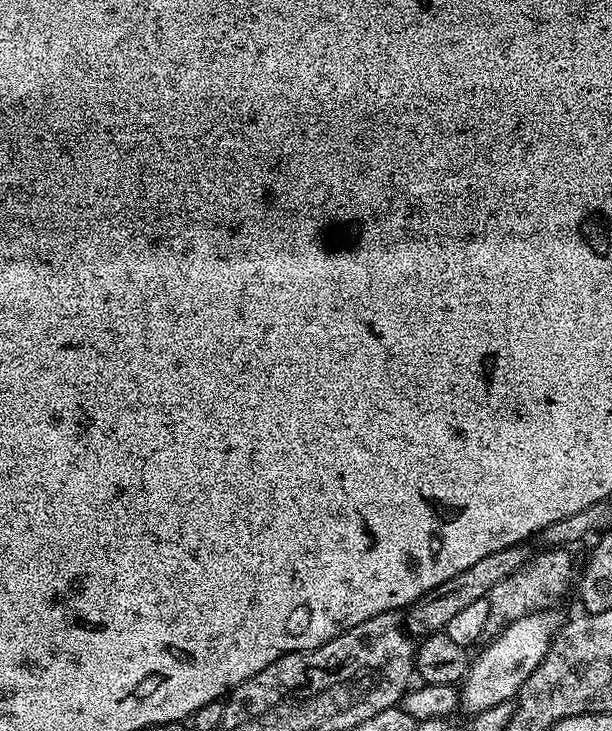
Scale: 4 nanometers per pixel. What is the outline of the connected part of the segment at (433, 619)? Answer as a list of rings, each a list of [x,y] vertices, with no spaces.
[[[523,543],[506,546],[506,550],[494,550],[494,554],[486,554],[486,558],[482,558],[478,562],[474,562],[474,566],[462,570],[462,574],[454,574],[454,578],[442,582],[442,586],[438,586],[427,596],[420,597],[407,609],[407,631],[416,638],[444,631],[450,618],[456,617],[465,606],[478,602],[478,598],[488,597],[490,590],[494,590],[494,586],[498,586],[498,582],[502,582],[502,578],[510,578],[510,574],[514,574],[514,570],[518,570],[527,560],[531,560],[534,552],[528,547],[527,543]]]

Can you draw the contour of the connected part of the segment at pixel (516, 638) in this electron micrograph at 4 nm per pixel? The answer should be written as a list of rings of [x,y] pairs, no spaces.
[[[552,610],[531,612],[526,618],[520,618],[499,634],[493,635],[492,641],[488,645],[485,643],[477,656],[475,653],[474,659],[468,665],[468,675],[464,677],[459,689],[460,703],[463,711],[466,710],[465,713],[485,712],[490,710],[490,706],[515,697],[526,678],[534,674],[538,662],[542,662],[552,637],[556,635],[556,614]]]

